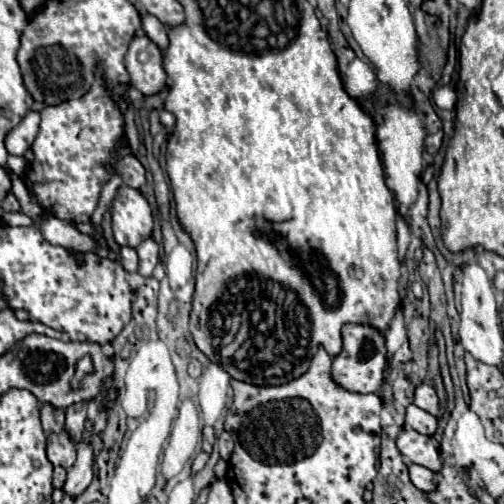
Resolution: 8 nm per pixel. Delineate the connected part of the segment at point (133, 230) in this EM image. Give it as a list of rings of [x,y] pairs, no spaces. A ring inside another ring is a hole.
[[[120,185],[112,201],[112,231],[120,247],[138,247],[152,235],[154,217],[148,201],[132,187]]]

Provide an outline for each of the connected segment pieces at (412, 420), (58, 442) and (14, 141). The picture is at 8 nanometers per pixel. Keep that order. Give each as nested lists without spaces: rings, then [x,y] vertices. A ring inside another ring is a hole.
[[[410,405],[406,409],[406,425],[410,425],[414,431],[432,437],[438,429],[438,419],[422,409],[418,409],[416,405]]]
[[[62,431],[62,435],[48,435],[48,461],[64,469],[70,469],[74,465],[76,445],[66,431]]]
[[[28,111],[26,117],[6,135],[6,149],[10,155],[22,157],[24,151],[34,143],[38,135],[38,125],[40,125],[40,113],[38,111]]]

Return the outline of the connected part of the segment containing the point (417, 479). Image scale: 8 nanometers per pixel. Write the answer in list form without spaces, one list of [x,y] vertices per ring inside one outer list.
[[[410,463],[410,465],[408,465],[408,471],[410,471],[412,483],[414,483],[420,491],[424,491],[424,493],[436,491],[436,475],[434,475],[430,469]]]

